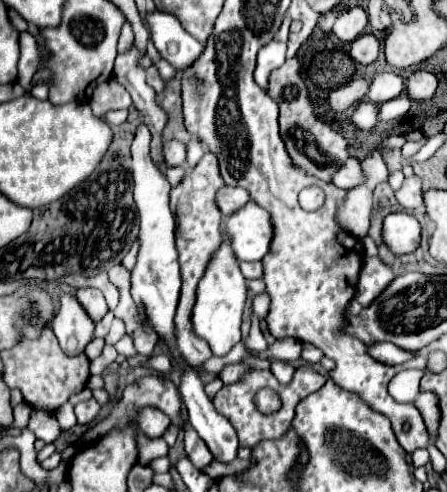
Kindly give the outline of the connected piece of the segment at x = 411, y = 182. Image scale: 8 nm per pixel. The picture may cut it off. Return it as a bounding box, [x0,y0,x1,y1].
[396,176,424,210]

